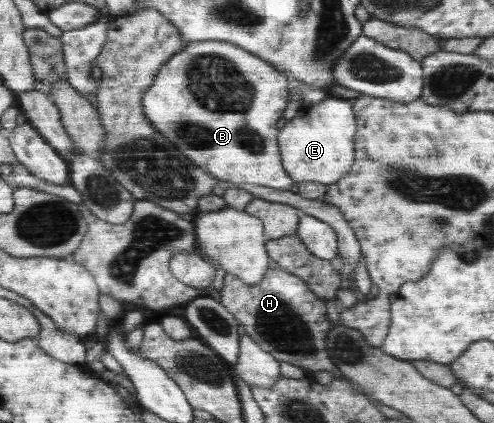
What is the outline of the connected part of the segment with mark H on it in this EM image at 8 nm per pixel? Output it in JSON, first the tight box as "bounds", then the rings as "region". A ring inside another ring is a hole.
{"bounds":[216,266,349,380],"region":[[[275,266],[260,283],[254,285],[248,285],[242,278],[226,274],[222,293],[216,294],[216,299],[233,313],[243,331],[262,351],[274,357],[275,361],[286,362],[314,373],[327,371],[334,378],[349,380],[337,369],[325,345],[330,329],[326,305],[302,278]]]}

